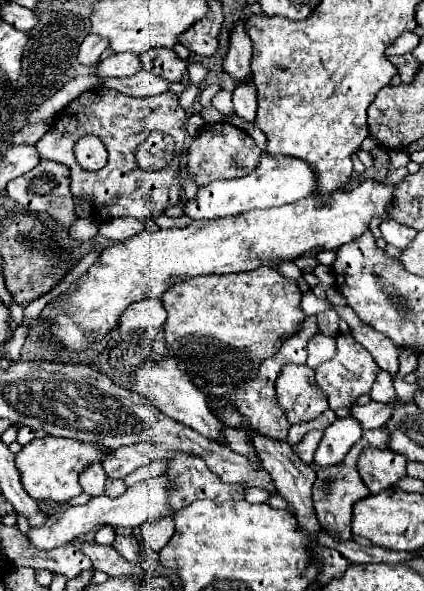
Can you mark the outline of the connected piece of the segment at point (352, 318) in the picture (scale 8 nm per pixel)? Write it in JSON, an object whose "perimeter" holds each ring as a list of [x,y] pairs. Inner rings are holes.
{"perimeter":[[[334,306],[334,310],[338,312],[338,316],[342,320],[348,322],[354,340],[360,342],[362,346],[366,346],[368,352],[372,354],[372,358],[376,360],[376,364],[382,370],[386,370],[388,374],[394,376],[398,372],[398,354],[400,354],[400,348],[388,336],[384,336],[378,330],[370,328],[368,324],[364,324],[350,308],[346,308],[346,306]]]}

